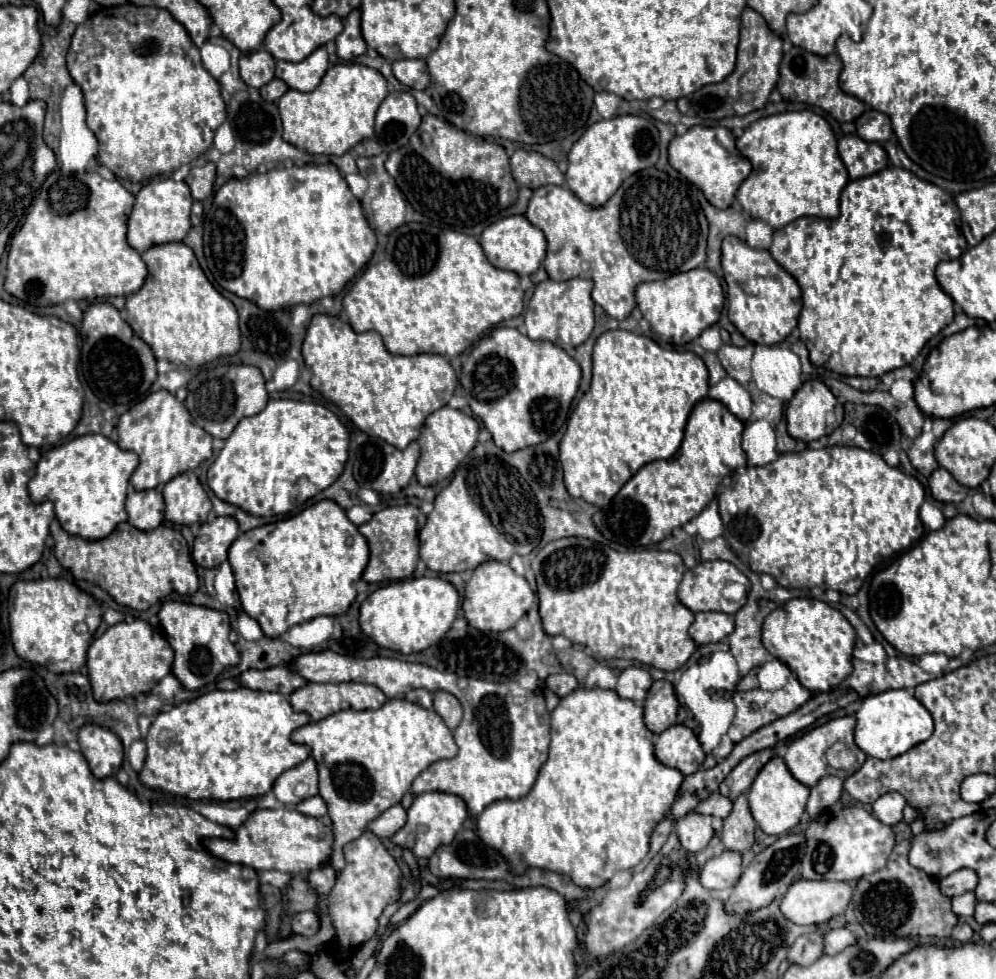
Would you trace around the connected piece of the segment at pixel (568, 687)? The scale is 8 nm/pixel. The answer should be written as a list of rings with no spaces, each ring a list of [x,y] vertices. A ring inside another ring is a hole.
[[[557,673],[557,675],[551,675],[547,677],[547,687],[557,693],[559,697],[565,697],[569,695],[569,691],[575,691],[579,687],[577,679],[573,675],[567,675],[567,673]]]

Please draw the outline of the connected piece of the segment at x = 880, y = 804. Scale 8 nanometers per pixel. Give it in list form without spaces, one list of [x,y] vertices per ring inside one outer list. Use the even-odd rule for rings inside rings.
[[[885,793],[873,803],[873,815],[885,825],[895,825],[903,819],[905,805],[907,801],[901,793]]]

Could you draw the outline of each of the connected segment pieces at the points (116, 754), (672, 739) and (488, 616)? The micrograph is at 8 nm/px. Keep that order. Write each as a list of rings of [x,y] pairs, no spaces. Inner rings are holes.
[[[85,725],[79,731],[79,745],[97,779],[117,775],[123,763],[123,745],[115,733],[99,725]]]
[[[671,725],[657,735],[655,757],[667,767],[673,767],[683,775],[691,775],[701,769],[705,751],[689,727]]]
[[[487,561],[473,571],[469,583],[465,585],[463,613],[471,627],[479,631],[501,633],[515,627],[515,623],[531,609],[533,601],[535,601],[535,593],[531,591],[525,577],[517,575],[507,563]]]

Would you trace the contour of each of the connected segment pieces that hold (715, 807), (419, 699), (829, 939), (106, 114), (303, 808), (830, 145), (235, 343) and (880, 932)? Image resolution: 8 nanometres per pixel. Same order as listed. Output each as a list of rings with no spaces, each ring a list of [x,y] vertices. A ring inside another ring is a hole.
[[[713,793],[709,799],[699,803],[695,811],[701,813],[701,815],[711,815],[711,817],[725,819],[731,809],[733,809],[733,801],[729,797],[723,797],[721,793]]]
[[[413,689],[413,691],[409,691],[409,693],[405,695],[405,699],[411,701],[411,703],[421,705],[421,707],[425,707],[425,709],[431,709],[431,707],[433,707],[433,695],[431,695],[429,691],[425,691],[425,689]]]
[[[841,927],[841,929],[831,929],[829,933],[825,933],[823,953],[825,953],[825,955],[837,955],[837,953],[841,953],[845,947],[853,945],[855,941],[857,941],[857,939],[855,939],[855,935],[853,935],[849,929],[845,929],[845,927]]]
[[[127,3],[99,9],[77,27],[67,53],[67,69],[83,91],[87,125],[99,139],[97,161],[119,179],[141,183],[151,177],[169,177],[181,165],[209,151],[215,129],[227,119],[219,83],[203,67],[199,49],[189,39],[185,27],[159,7]]]
[[[319,795],[303,799],[293,809],[297,809],[303,815],[309,815],[309,817],[325,817],[327,815],[327,805],[325,805],[325,801]]]
[[[805,109],[805,111],[789,111],[789,113],[763,117],[745,129],[745,133],[737,139],[737,149],[753,165],[751,175],[741,183],[737,191],[739,205],[751,217],[763,219],[773,229],[781,229],[799,217],[837,217],[839,215],[839,195],[841,195],[841,189],[847,185],[849,175],[837,153],[837,141],[833,137],[833,131],[821,115],[815,115],[813,111]]]
[[[165,243],[147,249],[141,257],[149,269],[149,275],[145,285],[137,293],[127,297],[125,309],[127,309],[129,327],[133,327],[133,331],[151,347],[155,357],[193,369],[209,361],[215,361],[219,357],[235,355],[241,347],[237,309],[229,299],[219,295],[219,291],[207,281],[193,251],[185,243]]]
[[[911,841],[897,843],[889,855],[885,869],[875,871],[873,875],[865,875],[857,881],[853,895],[855,917],[869,937],[947,939],[951,935],[951,929],[957,925],[957,915],[951,911],[951,899],[941,895],[937,879],[929,879],[925,871],[917,871],[917,867],[907,861],[909,843]]]

